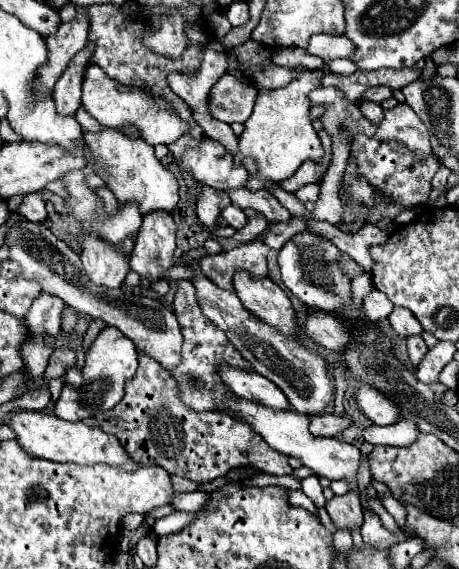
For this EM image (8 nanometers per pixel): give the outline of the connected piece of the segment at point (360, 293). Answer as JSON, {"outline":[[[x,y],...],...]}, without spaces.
{"outline":[[[366,272],[364,276],[358,276],[356,280],[352,280],[352,298],[356,306],[362,306],[362,298],[372,290],[372,276]]]}

